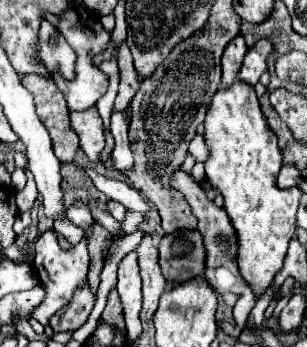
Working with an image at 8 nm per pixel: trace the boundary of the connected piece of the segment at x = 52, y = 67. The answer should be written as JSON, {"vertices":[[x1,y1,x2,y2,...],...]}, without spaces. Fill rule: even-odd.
{"vertices":[[42,21,40,31,38,31,38,53,36,57,46,65,48,73,60,73,64,79,72,81,74,77,74,63,76,63,76,53,74,49,64,41,64,37,60,37,58,29,48,23],[56,37,56,43,52,43,52,39]]}

